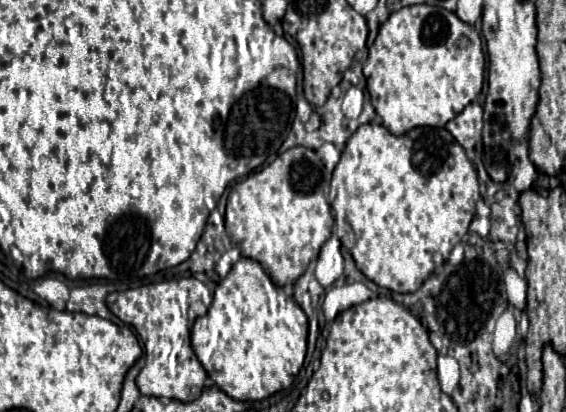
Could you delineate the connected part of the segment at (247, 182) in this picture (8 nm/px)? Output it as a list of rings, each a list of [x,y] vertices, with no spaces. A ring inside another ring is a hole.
[[[304,146],[286,150],[272,164],[246,176],[231,188],[224,222],[232,246],[236,246],[242,252],[242,256],[258,260],[262,268],[268,272],[268,276],[274,280],[274,284],[278,286],[294,284],[302,276],[302,272],[306,272],[310,260],[318,256],[322,244],[332,234],[334,218],[332,218],[330,204],[326,200],[326,188],[330,188],[328,184],[330,182],[324,180],[324,164],[314,150]]]

